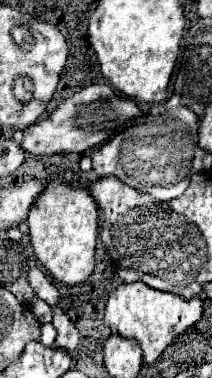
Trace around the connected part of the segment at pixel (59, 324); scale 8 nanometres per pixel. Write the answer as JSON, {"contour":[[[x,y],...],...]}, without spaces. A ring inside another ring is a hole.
{"contour":[[[52,307],[52,325],[58,331],[58,337],[56,337],[54,345],[60,347],[60,349],[68,349],[68,353],[72,353],[78,345],[80,333],[60,307]]]}

